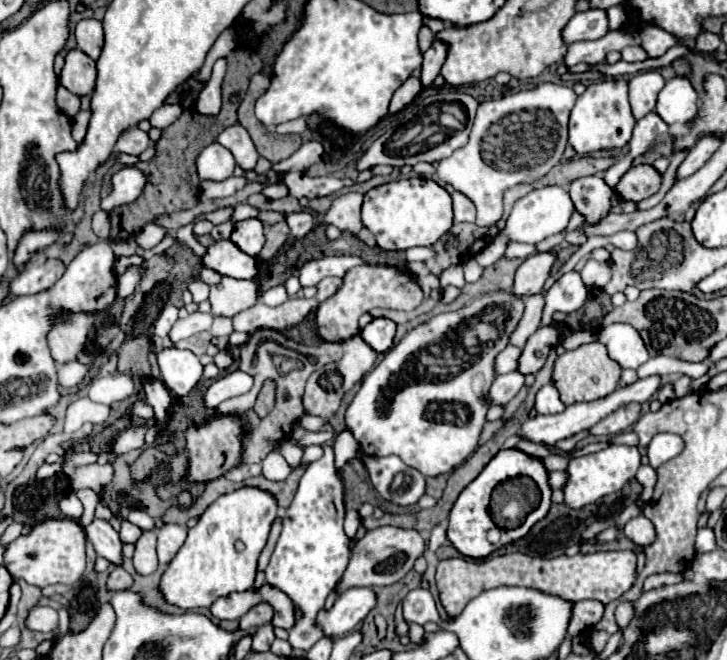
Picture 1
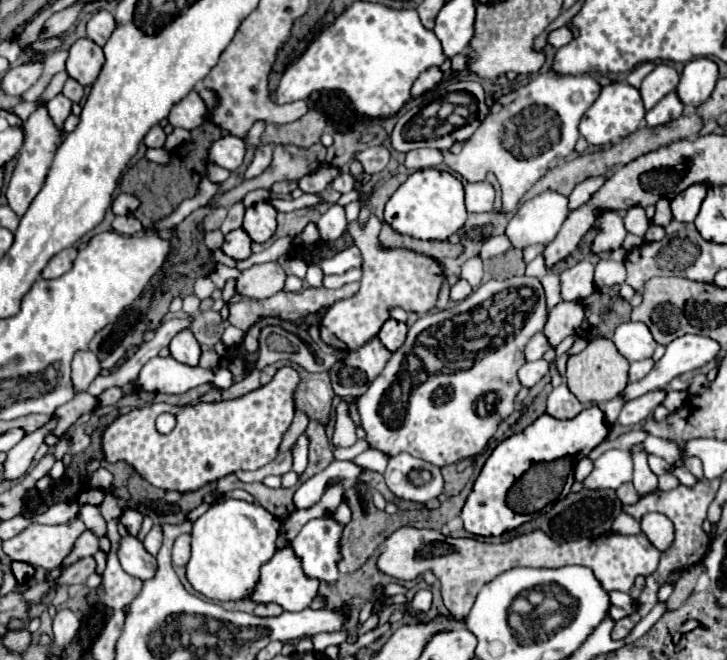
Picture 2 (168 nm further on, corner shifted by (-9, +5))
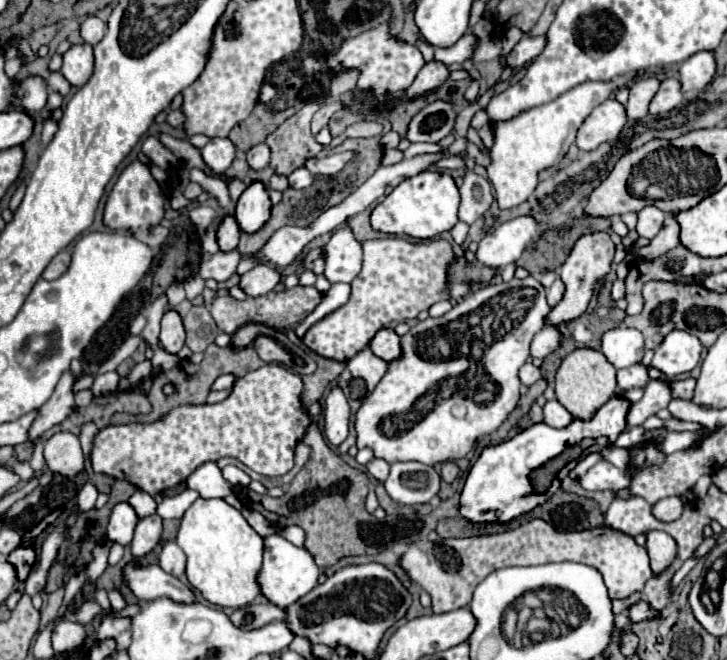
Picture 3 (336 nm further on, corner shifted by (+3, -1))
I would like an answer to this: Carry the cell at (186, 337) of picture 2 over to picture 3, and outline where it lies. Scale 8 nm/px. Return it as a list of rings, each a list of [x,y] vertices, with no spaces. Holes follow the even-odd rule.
[[[176,310],[164,312],[160,342],[164,344],[166,352],[170,352],[170,354],[178,354],[180,348],[184,346],[184,326],[182,326],[182,318]]]

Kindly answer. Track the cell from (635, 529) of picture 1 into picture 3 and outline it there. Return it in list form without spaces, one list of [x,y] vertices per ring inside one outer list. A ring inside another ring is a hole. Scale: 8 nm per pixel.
[[[656,530],[648,532],[646,536],[648,536],[646,548],[648,548],[650,566],[654,576],[658,576],[676,558],[676,542],[666,532],[656,532]]]

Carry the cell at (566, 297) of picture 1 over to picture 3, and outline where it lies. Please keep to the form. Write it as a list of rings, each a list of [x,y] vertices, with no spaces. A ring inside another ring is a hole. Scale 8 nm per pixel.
[[[558,278],[550,288],[548,288],[548,304],[556,306],[564,296],[564,282]]]

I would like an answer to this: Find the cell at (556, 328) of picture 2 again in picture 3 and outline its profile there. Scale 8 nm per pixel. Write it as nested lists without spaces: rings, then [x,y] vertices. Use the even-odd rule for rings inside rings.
[[[592,232],[588,238],[578,238],[574,248],[570,250],[566,262],[560,266],[560,278],[566,284],[566,294],[558,306],[554,306],[548,314],[548,324],[562,324],[582,316],[588,308],[590,298],[594,296],[594,286],[602,276],[610,272],[610,264],[614,258],[614,242],[610,240],[608,232]]]

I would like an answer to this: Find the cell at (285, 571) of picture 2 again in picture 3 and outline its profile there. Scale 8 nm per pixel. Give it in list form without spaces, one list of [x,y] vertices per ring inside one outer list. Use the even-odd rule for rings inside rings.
[[[272,534],[264,538],[264,564],[260,570],[260,586],[262,586],[262,594],[272,604],[280,608],[294,604],[318,584],[318,576],[320,576],[320,568],[316,566],[312,554],[306,548],[298,548],[290,544],[280,534]]]

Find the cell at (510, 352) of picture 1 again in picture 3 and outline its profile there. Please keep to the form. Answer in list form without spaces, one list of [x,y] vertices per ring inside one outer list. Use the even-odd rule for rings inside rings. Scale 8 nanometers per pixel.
[[[544,326],[532,340],[530,346],[530,356],[532,358],[546,358],[548,354],[552,354],[564,340],[564,334],[558,330],[558,326]]]

